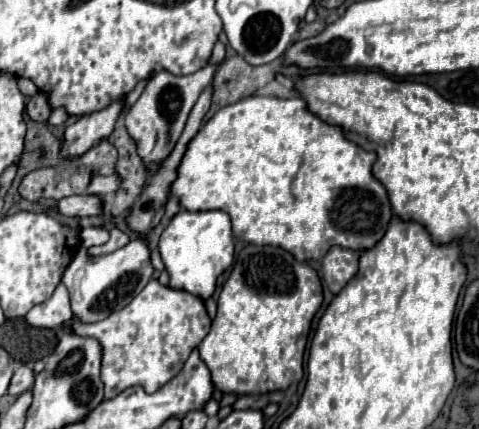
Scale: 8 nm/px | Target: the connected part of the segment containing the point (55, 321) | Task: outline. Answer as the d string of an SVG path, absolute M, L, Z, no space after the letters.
M63 284L57 286L55 294L47 302L33 306L25 316L25 320L35 328L55 328L69 318L73 318L73 314L69 306L69 294Z

